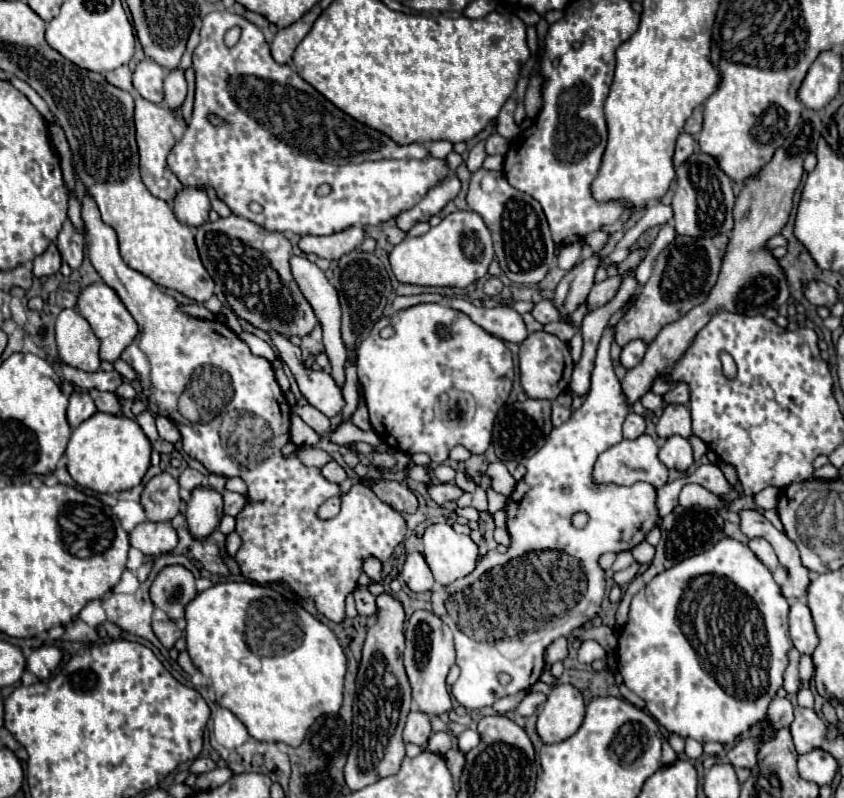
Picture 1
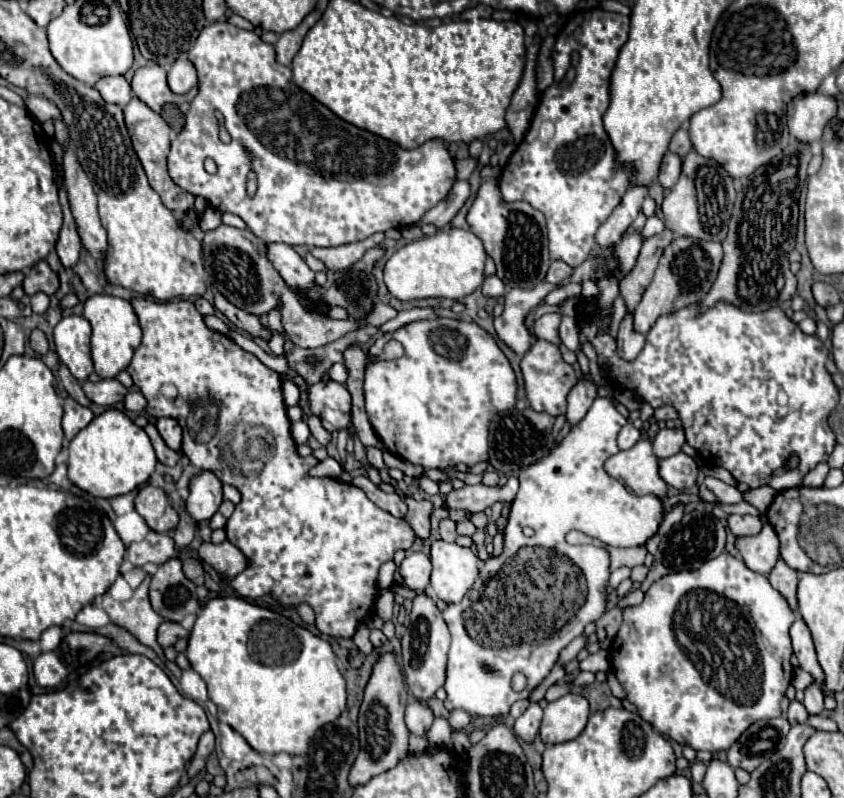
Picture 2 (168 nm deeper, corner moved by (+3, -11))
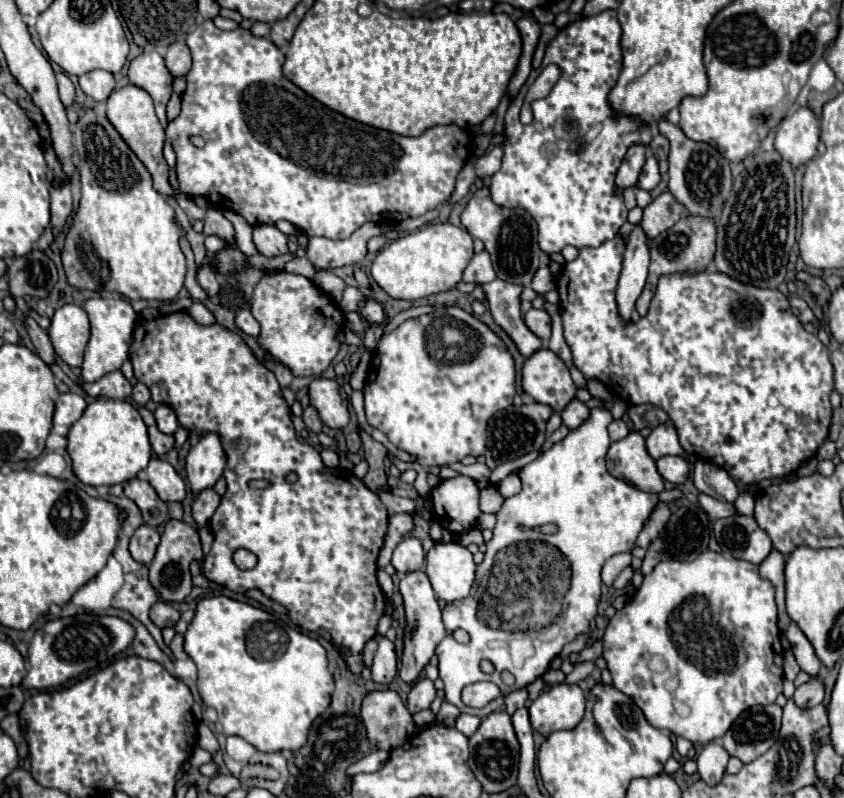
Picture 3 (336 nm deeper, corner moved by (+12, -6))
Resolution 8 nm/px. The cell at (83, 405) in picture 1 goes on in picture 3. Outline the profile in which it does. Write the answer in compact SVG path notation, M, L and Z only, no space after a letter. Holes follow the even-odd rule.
M65 392L59 396L55 404L55 416L53 416L53 432L59 436L67 436L73 422L77 422L85 410L87 402L83 396Z

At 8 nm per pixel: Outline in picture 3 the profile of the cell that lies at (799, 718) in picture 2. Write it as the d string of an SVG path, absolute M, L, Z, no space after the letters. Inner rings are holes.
M813 678L809 684L801 684L793 694L793 702L799 708L813 708L813 706L821 704L823 702L823 686L817 682L817 678Z

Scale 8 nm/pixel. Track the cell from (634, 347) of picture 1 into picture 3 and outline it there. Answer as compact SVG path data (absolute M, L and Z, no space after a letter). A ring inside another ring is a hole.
M637 224L627 240L621 278L617 284L617 308L619 308L619 316L625 322L631 320L635 302L645 288L647 268L649 268L649 248L643 230Z

